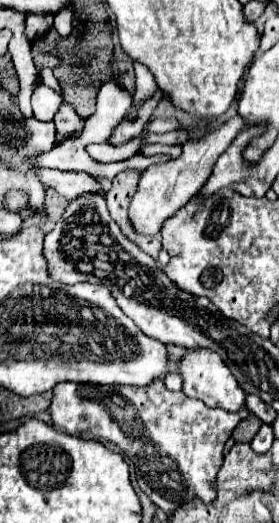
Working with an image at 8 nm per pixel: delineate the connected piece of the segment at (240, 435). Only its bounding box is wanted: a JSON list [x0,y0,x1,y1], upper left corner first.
[233,416,263,442]

